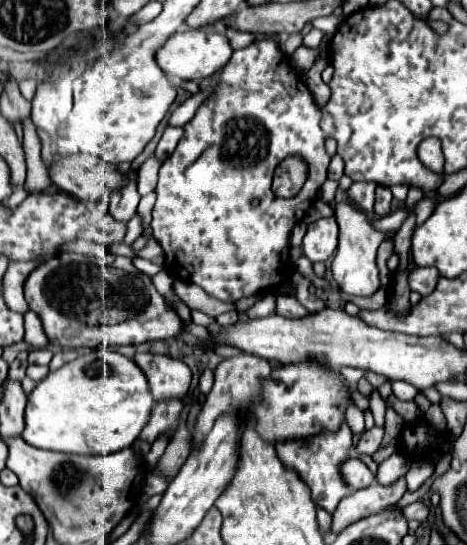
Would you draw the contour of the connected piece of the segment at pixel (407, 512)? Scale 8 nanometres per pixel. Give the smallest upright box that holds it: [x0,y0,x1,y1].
[402,502,430,522]

